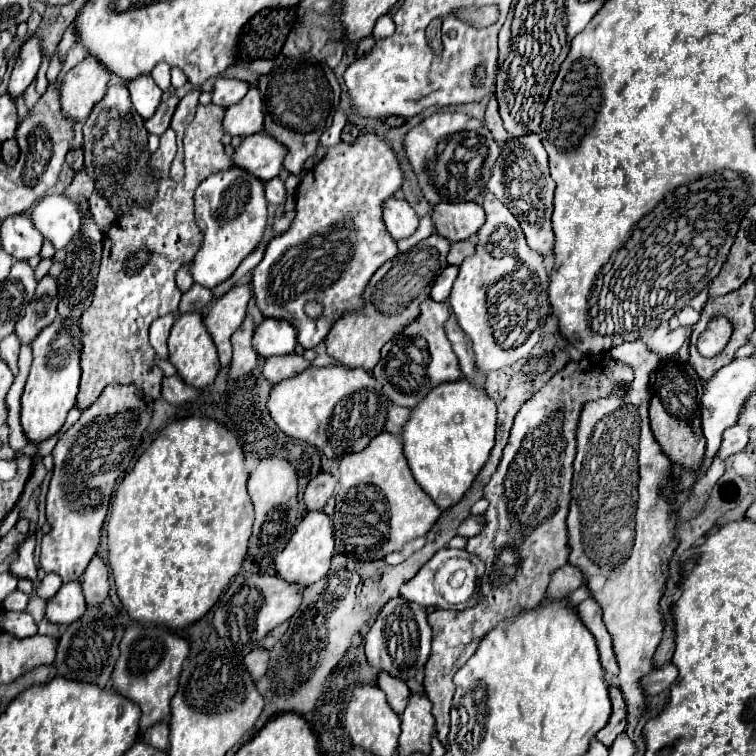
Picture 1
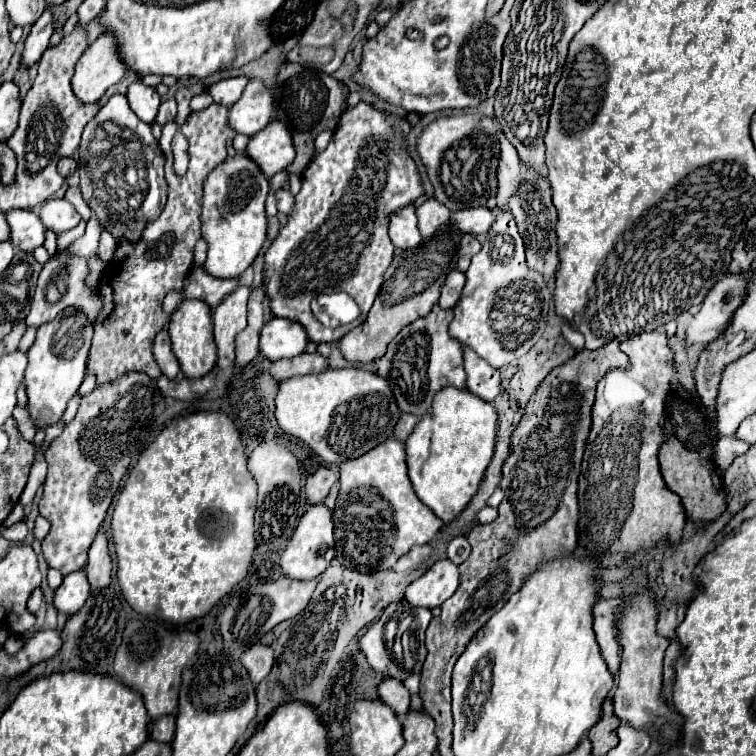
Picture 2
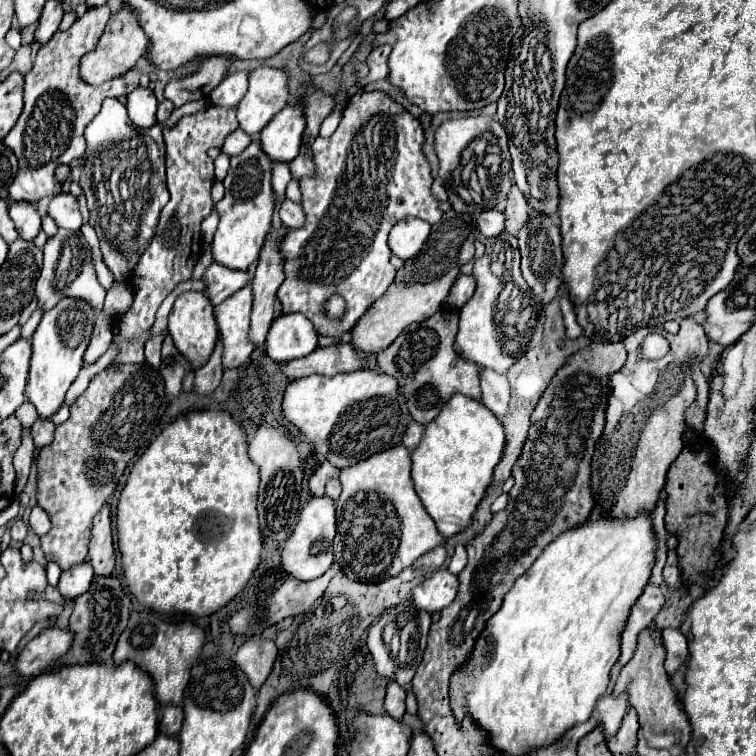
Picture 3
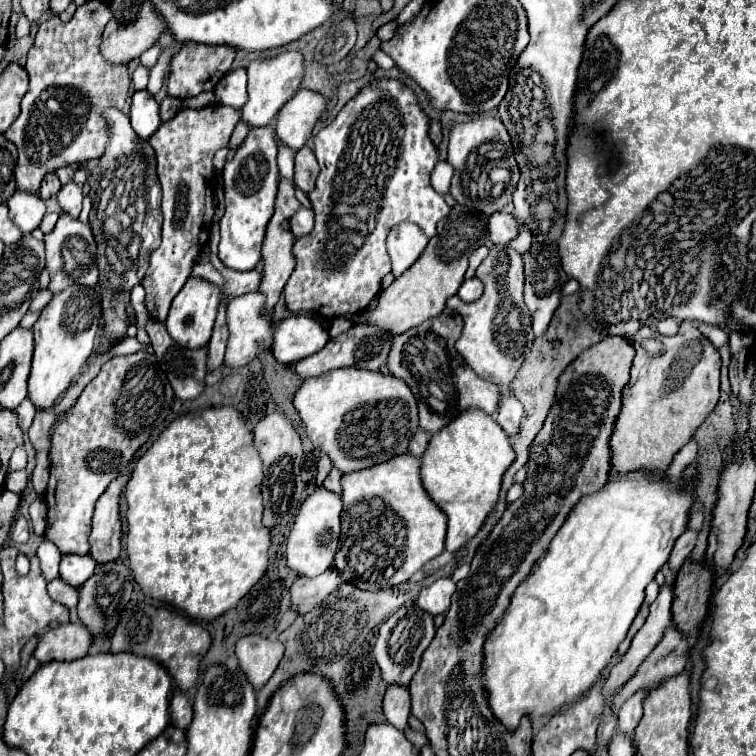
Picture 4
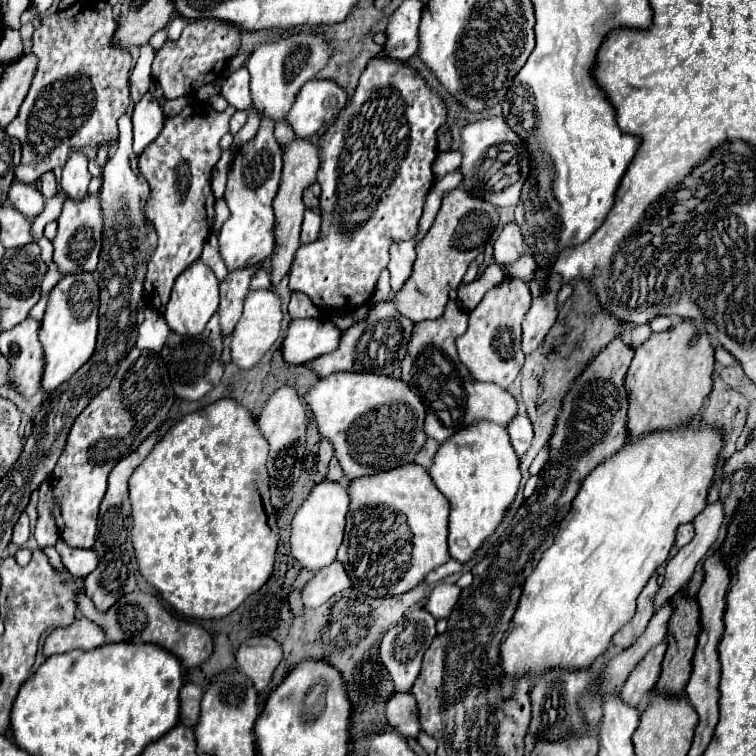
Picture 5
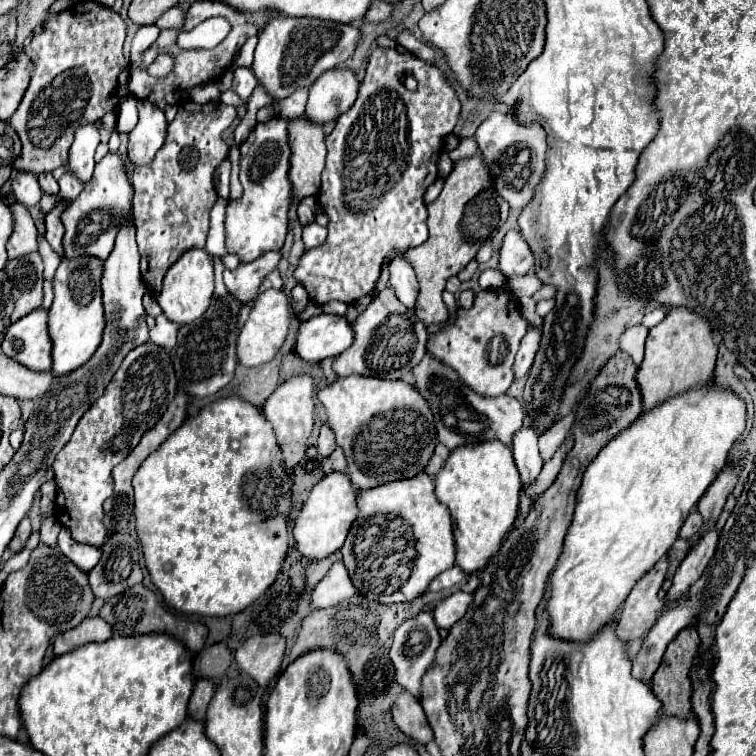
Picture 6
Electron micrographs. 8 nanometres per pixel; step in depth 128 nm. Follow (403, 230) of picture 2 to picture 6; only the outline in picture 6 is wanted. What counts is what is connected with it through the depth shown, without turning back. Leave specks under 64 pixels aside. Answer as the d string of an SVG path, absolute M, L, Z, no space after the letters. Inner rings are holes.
M394 258L390 262L390 286L396 292L396 298L406 306L406 308L414 308L416 304L416 296L418 296L418 280L414 276L412 266L402 260L402 258Z

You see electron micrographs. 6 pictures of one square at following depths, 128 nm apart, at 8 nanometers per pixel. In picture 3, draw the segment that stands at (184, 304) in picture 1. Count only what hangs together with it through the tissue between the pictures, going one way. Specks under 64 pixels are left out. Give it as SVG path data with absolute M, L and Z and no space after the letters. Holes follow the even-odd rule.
M212 262L208 266L208 270L204 272L204 280L206 280L206 294L214 306L222 304L226 298L236 294L246 284L250 284L248 272L232 270L232 268L220 266L218 262Z

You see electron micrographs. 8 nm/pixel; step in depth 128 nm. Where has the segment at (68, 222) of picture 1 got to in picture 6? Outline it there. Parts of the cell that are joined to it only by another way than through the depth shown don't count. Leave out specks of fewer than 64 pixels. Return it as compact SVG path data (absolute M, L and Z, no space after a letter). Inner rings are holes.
M100 122L84 124L76 130L74 144L70 146L68 170L72 170L82 182L88 182L94 172L94 152L100 144Z

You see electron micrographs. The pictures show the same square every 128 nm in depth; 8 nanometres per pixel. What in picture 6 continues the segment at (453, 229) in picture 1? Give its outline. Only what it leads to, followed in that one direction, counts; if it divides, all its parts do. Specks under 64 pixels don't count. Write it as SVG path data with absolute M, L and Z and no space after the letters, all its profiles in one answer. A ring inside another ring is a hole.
M512 230L504 236L500 250L500 272L506 278L526 276L534 270L534 256L520 232Z

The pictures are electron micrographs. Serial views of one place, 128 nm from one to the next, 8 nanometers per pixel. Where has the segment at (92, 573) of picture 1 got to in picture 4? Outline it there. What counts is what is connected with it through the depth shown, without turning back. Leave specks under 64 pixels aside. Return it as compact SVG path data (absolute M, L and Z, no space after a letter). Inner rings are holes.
M126 470L120 472L96 502L96 510L92 518L92 534L90 534L90 556L98 564L116 560L122 550L120 494L124 492L128 480L130 474Z

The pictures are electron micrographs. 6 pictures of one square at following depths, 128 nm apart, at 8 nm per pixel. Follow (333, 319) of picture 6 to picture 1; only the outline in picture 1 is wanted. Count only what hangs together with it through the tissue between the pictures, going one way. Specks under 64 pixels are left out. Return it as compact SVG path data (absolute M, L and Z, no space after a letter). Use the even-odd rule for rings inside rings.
M264 318L264 322L254 332L252 344L260 356L268 358L268 356L278 356L278 354L280 356L292 354L298 340L296 340L296 330L286 320Z

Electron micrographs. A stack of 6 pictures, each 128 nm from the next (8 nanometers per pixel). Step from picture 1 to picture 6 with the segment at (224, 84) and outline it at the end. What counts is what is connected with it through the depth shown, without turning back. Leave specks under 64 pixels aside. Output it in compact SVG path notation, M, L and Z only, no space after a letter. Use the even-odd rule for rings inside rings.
M236 68L236 70L234 70L232 90L234 90L240 98L248 100L256 86L258 86L258 80L256 80L256 76L254 76L252 68Z

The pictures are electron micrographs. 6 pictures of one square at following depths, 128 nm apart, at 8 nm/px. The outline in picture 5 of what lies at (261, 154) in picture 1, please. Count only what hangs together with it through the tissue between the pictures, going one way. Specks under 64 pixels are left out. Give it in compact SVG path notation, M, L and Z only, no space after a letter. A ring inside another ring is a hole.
M314 78L298 92L286 120L294 128L296 136L312 136L324 124L332 122L346 102L348 94L340 84Z

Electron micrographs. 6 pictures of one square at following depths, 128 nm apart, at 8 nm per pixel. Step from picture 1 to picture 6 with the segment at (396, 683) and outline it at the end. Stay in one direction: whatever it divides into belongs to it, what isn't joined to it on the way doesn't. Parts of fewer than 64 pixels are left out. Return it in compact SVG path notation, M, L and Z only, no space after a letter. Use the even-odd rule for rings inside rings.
M402 692L398 700L392 704L392 718L396 726L414 742L428 744L434 740L434 732L424 716L422 704L410 692Z

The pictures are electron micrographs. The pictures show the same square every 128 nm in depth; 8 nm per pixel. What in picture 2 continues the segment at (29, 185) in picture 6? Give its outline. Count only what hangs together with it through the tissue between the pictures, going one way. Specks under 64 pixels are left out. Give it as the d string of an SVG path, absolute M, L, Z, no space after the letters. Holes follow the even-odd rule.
M12 210L6 214L8 226L12 230L12 246L32 252L44 244L44 224L32 210Z

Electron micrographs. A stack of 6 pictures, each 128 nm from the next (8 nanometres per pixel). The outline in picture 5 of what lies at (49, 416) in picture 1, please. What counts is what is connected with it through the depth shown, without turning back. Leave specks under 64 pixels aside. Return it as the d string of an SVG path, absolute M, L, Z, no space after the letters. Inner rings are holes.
M76 272L62 276L62 280L52 288L50 302L40 326L40 342L44 346L46 358L42 388L46 392L52 392L56 386L68 380L92 356L98 334L98 296L100 290L94 272Z

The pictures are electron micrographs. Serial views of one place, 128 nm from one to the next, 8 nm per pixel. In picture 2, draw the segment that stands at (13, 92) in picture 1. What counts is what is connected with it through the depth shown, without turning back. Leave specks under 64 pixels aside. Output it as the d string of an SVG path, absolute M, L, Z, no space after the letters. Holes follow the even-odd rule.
M48 6L44 14L36 20L32 26L26 42L24 42L24 52L22 52L22 64L32 66L36 60L40 60L42 52L50 44L50 36L54 32L54 20L52 20L52 8Z

